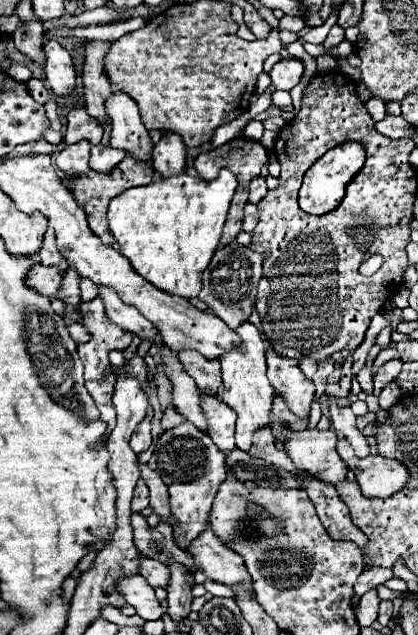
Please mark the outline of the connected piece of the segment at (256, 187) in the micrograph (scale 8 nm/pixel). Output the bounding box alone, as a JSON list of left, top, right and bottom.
[248,175,266,203]

